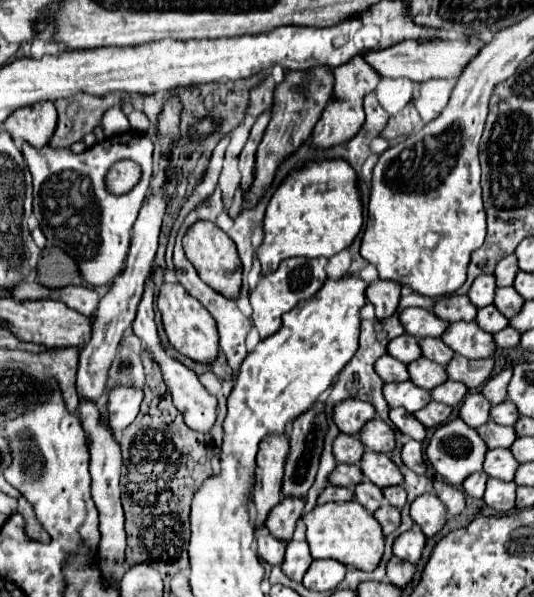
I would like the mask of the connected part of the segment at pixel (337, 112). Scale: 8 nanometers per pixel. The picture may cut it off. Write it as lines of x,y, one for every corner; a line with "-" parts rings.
359,55
359,57
353,57
351,61
347,61
347,65
341,65
339,69
333,69
333,75
335,75
335,91
333,91
333,97
329,105
325,107
321,119
317,121
315,129
313,129
313,145
327,149
331,145
349,141
349,139
343,139
343,137
345,137
345,133
351,133
351,129
361,129
361,125
365,121
363,97
367,93
375,91
375,87
381,81
379,79
379,73
375,73
375,69
371,69
371,65
365,63
363,59
365,57

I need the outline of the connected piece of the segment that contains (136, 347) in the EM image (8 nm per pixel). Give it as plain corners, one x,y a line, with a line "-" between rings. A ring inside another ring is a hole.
127,333
119,343
117,361
109,367
109,383
107,383
109,389
119,385
143,389
145,375
139,351
141,351
139,337
135,337
135,333

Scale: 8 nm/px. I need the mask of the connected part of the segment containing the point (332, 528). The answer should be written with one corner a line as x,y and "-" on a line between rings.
357,501
317,505
303,517
303,521
307,527
307,543
311,547
313,559
335,559
359,571
377,569
385,551
385,537
379,521
375,521
375,517

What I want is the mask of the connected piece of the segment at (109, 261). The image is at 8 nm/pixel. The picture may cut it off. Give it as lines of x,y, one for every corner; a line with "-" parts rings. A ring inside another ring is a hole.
127,131
107,137
79,155
51,145
35,149
27,143
21,145
21,153
33,175
33,215
37,217
47,241
67,251
79,263
81,275
89,285
109,285
125,265
131,243
131,229
149,189
153,165
151,139
141,131
-
119,159
137,161
143,169
143,177
131,195
117,197
107,193
103,179
107,169

